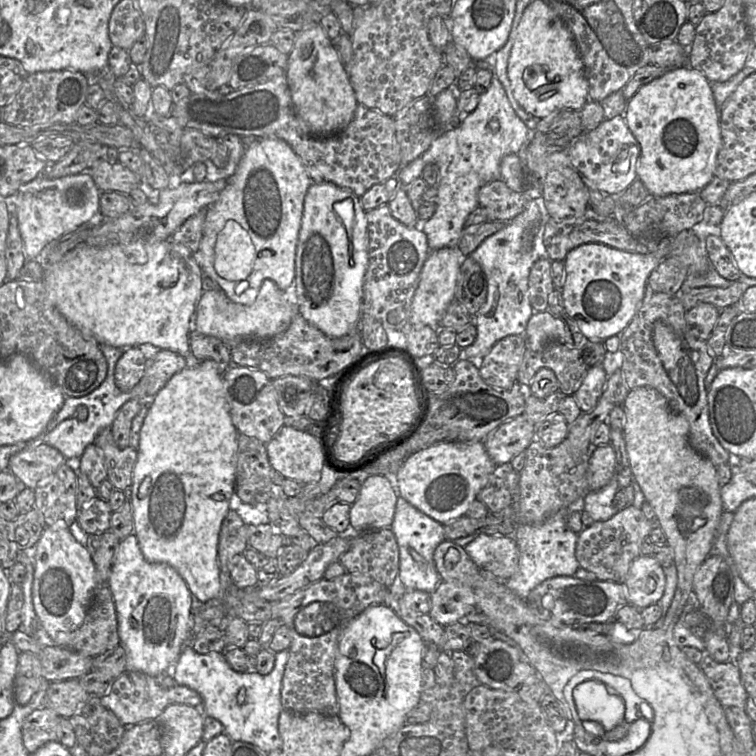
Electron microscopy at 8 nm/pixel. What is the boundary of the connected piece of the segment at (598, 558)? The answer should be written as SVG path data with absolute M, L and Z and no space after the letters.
M629 505L605 521L584 527L576 543L576 558L580 568L594 573L598 580L624 583L632 561L641 555L642 541L654 526L640 508Z

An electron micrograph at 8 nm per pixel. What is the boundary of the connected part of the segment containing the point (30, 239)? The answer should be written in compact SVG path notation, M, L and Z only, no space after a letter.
M79 173L60 178L50 179L43 174L34 180L22 185L15 195L4 199L10 204L10 216L16 214L20 235L24 244L24 252L29 260L34 260L41 253L43 248L50 242L75 231L82 224L91 220L100 213L100 189L95 184L89 173Z

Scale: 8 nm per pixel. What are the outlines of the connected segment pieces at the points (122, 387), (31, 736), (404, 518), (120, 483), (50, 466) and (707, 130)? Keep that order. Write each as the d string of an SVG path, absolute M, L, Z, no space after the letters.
M138 347L124 351L114 372L115 384L120 391L129 392L139 383L145 372L146 361L146 357Z
M40 707L29 714L22 724L23 745L29 754L50 741L59 741L57 729L60 721L51 709Z
M398 496L394 519L391 525L399 548L399 574L406 590L420 590L432 593L441 581L433 555L436 547L444 540L444 525L426 515Z
M111 428L102 430L94 444L104 455L107 479L116 490L128 490L133 482L133 470L138 451L130 446L119 448L114 441Z
M44 435L27 442L24 450L10 458L8 471L34 490L66 464L67 459L57 449L44 443Z
M688 65L677 67L643 85L628 100L623 116L640 146L637 179L651 196L698 192L715 176L717 155L722 145L720 110L716 106L710 81L699 70Z

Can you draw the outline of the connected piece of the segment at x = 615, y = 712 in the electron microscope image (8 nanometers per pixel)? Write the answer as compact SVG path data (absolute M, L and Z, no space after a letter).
M582 682L575 687L573 696L582 721L598 722L606 733L625 723L625 703L622 697L618 694L609 694L603 682Z

